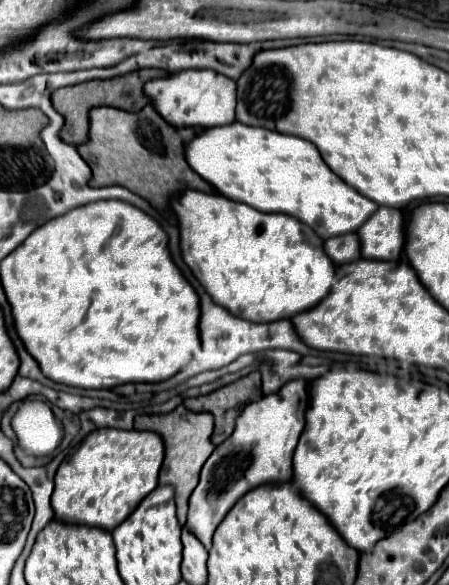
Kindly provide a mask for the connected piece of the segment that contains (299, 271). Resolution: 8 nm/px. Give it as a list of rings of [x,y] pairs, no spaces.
[[[194,190],[178,194],[178,198],[170,202],[170,208],[178,218],[182,260],[210,294],[210,298],[214,298],[214,302],[220,306],[226,306],[226,310],[238,318],[246,318],[250,322],[290,318],[298,312],[314,308],[334,284],[336,266],[324,254],[322,240],[314,234],[314,230],[292,216],[258,212],[248,204],[228,200],[220,194],[204,194]]]

